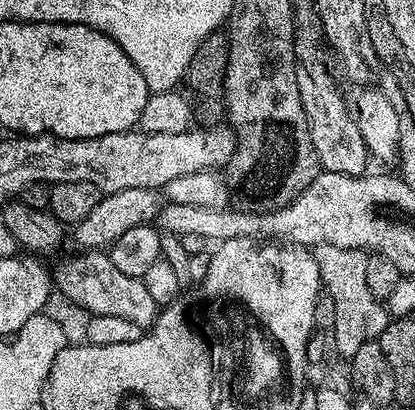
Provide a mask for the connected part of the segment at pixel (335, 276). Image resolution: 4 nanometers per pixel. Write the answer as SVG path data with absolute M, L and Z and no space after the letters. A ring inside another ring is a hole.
M318 245L311 248L318 265L323 294L334 301L334 342L338 345L340 359L351 360L362 345L379 340L390 321L387 306L370 293L366 285L366 261L369 252L354 249L338 249L338 245Z

